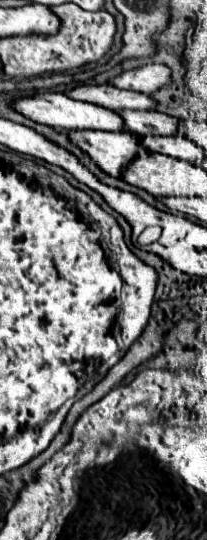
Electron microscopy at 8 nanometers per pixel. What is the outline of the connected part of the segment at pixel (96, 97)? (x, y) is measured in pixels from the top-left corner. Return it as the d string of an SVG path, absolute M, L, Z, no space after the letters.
M84 84L84 86L76 86L72 90L66 90L64 94L74 98L74 100L82 100L82 102L104 106L108 110L122 110L122 108L152 110L154 104L156 104L152 98L148 98L142 92L120 90L120 88L114 88L110 84L102 84L102 86Z

